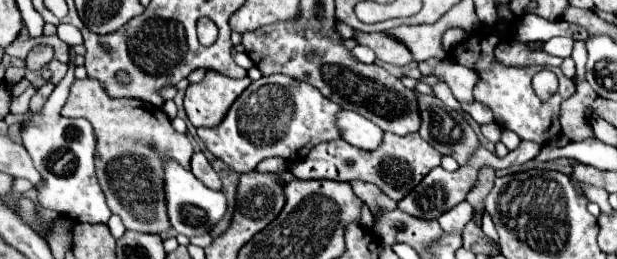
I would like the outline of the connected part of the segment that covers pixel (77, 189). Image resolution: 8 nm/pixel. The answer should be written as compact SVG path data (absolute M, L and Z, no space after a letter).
M70 46L70 64L66 76L56 84L54 92L50 94L44 110L38 114L32 114L32 118L22 128L22 144L30 152L36 170L46 178L46 186L38 190L38 202L44 208L50 208L58 212L60 216L66 216L74 222L88 222L88 224L106 224L112 212L108 210L104 202L102 188L98 184L96 172L94 172L94 154L96 154L96 136L92 126L78 126L80 122L74 118L64 118L60 114L60 108L64 106L70 86L74 84L76 66L72 64L76 52Z

